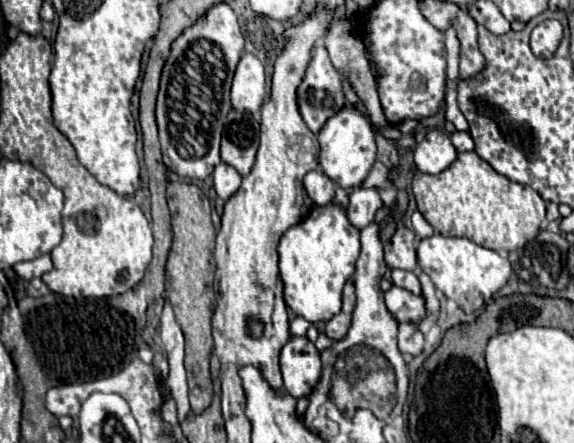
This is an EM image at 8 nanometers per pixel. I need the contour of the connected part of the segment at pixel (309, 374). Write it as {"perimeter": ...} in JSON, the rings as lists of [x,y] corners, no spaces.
{"perimeter":[[[291,337],[281,349],[283,387],[293,397],[309,395],[321,377],[319,351],[307,337]]]}

